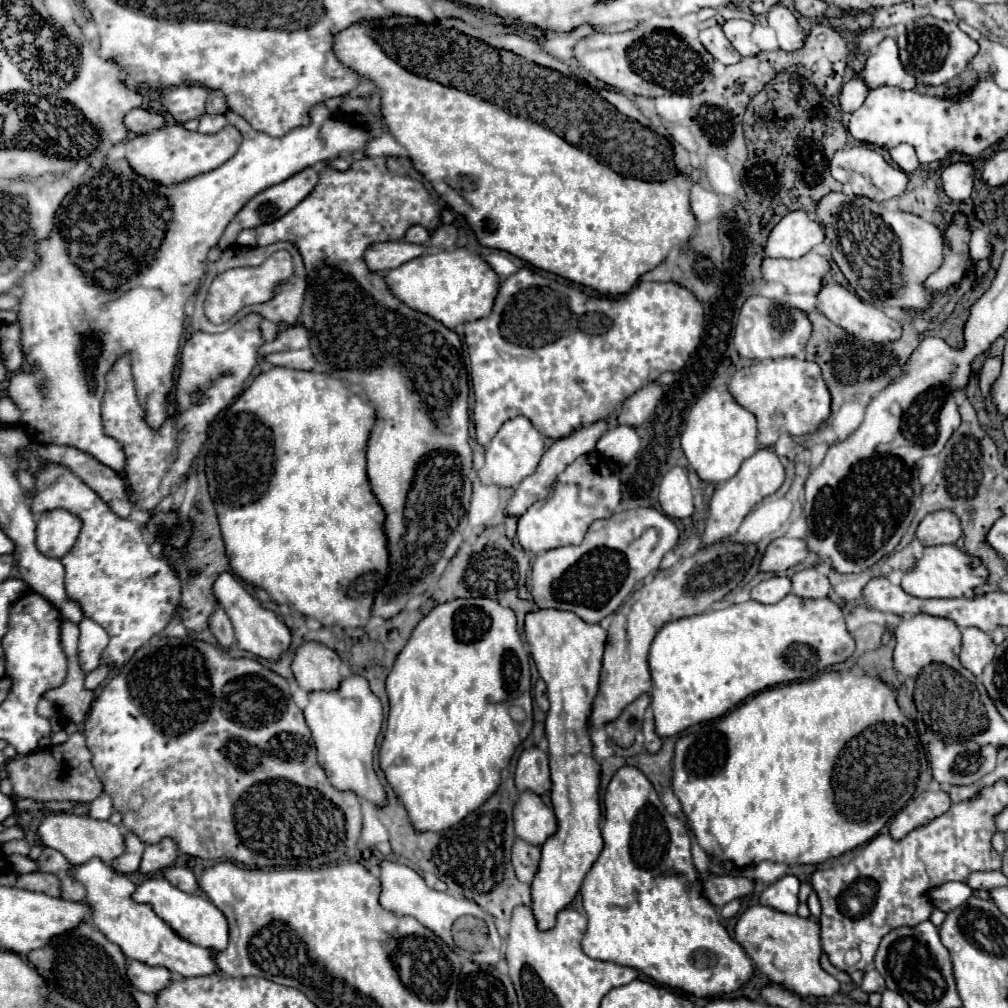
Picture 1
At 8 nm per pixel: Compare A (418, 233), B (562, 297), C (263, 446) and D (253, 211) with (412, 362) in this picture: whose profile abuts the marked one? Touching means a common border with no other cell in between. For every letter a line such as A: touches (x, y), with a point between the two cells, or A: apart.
A: touches (418, 224)
B: touches (469, 379)
C: touches (377, 500)
D: touches (296, 205)

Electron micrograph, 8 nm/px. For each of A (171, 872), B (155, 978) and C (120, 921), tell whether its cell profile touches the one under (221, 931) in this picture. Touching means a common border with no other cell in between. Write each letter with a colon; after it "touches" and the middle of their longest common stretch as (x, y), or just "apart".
A: touches (179, 888)
B: apart
C: touches (167, 923)

